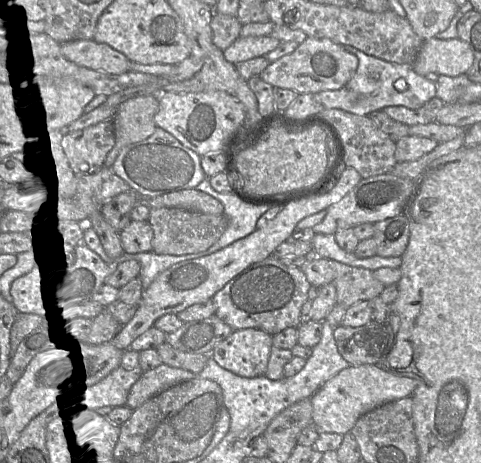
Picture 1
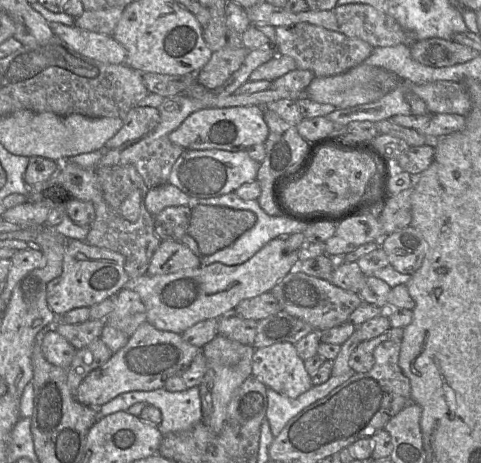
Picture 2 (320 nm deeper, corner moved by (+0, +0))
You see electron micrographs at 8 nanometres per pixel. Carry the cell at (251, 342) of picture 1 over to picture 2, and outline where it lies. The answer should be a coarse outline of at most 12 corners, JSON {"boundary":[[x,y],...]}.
{"boundary":[[289,342],[255,349],[252,377],[289,398],[314,386]]}

